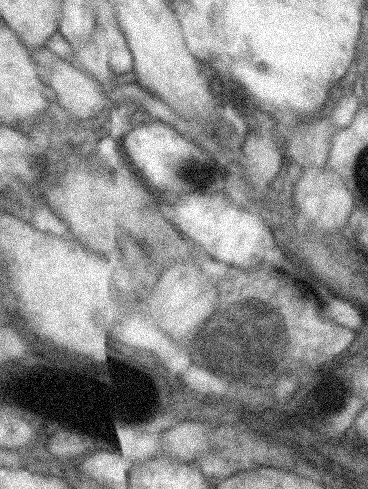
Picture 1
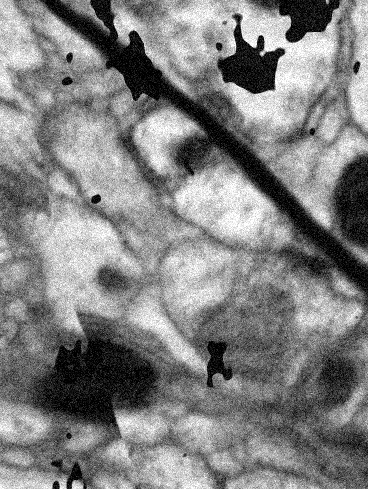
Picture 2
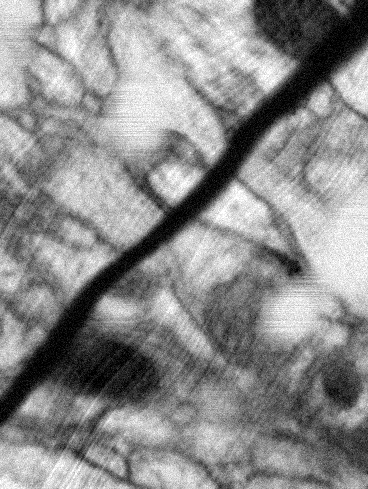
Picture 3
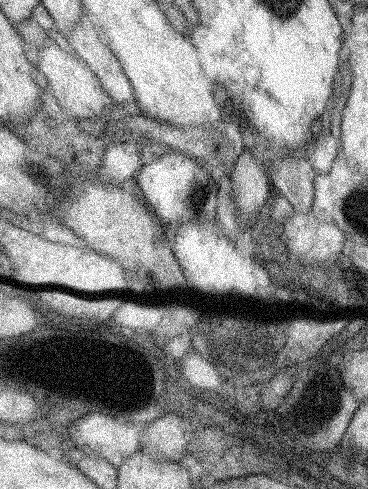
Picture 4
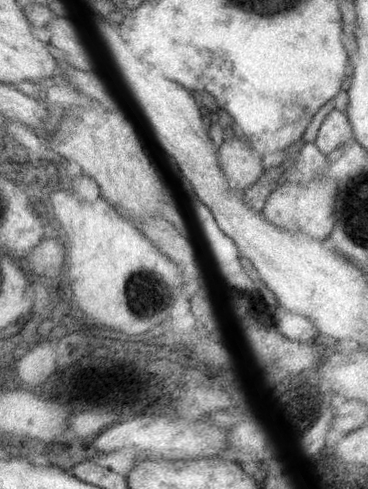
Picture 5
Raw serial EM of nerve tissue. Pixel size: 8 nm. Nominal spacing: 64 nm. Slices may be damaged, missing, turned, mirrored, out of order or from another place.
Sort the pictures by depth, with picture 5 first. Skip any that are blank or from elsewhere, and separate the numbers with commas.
5, 3, 2, 1, 4

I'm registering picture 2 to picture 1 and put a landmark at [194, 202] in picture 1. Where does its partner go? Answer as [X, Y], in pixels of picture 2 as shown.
[189, 184]

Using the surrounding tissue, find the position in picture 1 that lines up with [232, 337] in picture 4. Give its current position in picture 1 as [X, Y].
[227, 350]

